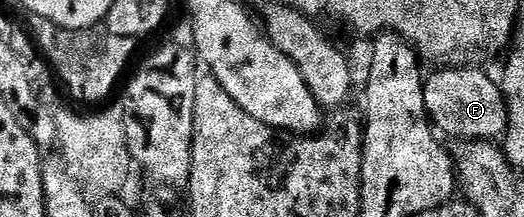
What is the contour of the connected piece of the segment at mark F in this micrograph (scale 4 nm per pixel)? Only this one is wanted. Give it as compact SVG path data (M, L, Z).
M452 66L433 71L433 75L424 80L424 107L436 130L446 138L455 137L457 141L498 140L505 134L508 125L506 101L500 84L479 67Z

